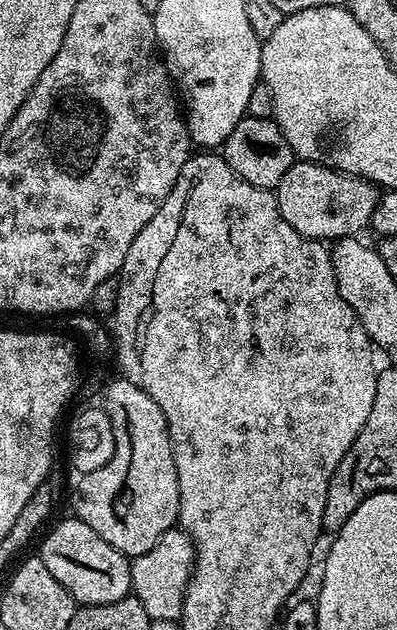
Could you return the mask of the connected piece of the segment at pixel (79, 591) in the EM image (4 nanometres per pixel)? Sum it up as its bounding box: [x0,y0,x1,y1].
[39,516,133,606]

